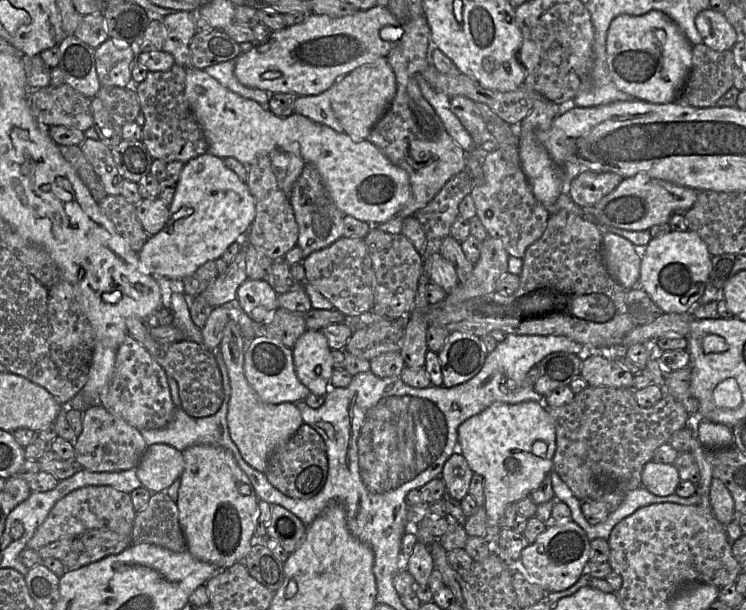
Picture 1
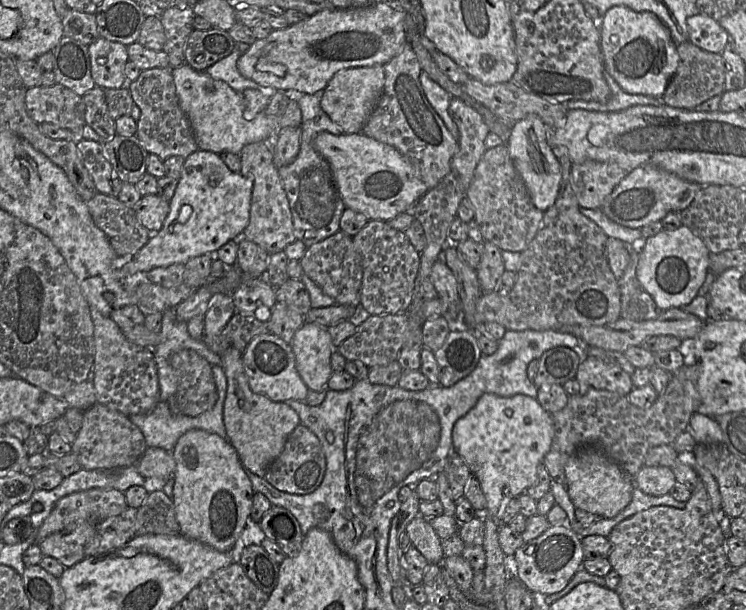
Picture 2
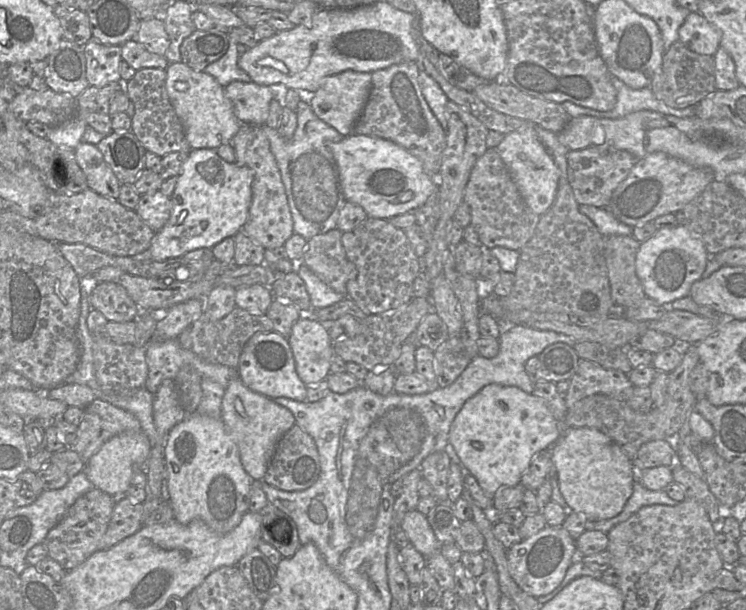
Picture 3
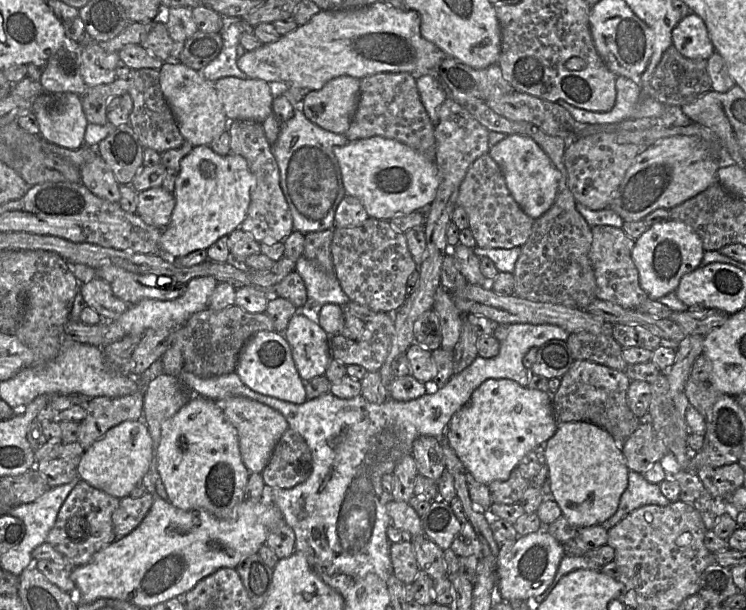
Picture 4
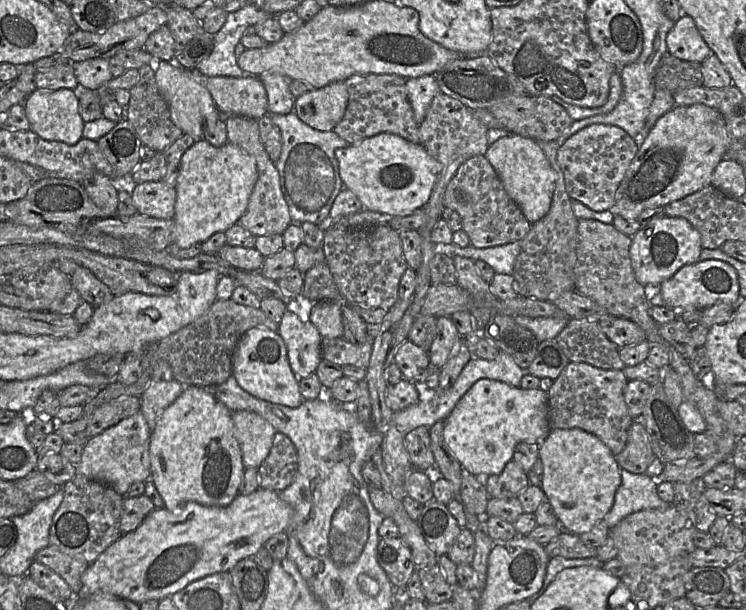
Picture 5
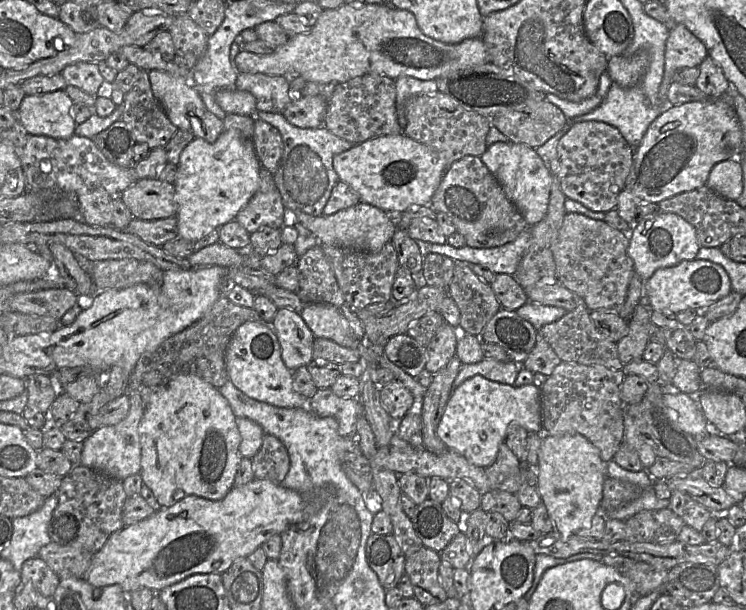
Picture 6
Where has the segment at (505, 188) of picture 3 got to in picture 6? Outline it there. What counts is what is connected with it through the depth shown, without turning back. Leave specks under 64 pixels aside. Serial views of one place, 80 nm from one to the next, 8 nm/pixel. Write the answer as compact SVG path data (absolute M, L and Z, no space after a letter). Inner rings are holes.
M465 156L453 162L431 200L436 213L447 214L456 232L473 248L493 248L513 242L528 225L514 204L506 197L498 180L480 157Z

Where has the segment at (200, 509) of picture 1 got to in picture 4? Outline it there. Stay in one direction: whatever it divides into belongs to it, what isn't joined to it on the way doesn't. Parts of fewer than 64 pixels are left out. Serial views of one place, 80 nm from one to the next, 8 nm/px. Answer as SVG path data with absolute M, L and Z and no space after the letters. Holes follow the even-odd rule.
M194 394L175 415L166 420L162 425L156 458L168 501L180 510L201 509L217 518L228 518L234 507L246 499L250 472L242 462L238 434L225 417L221 404L214 400Z

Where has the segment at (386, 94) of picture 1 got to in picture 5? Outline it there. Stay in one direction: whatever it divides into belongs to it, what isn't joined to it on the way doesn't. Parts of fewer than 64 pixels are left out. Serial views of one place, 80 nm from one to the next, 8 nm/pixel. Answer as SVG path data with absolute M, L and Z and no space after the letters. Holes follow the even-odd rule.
M344 81L311 89L296 98L294 112L299 119L319 131L333 131L342 120L349 93Z

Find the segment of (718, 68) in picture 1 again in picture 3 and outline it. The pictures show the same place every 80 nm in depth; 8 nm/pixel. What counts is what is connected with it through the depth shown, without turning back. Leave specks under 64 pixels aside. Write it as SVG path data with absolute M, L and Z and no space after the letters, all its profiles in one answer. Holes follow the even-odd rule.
M675 42L666 50L660 73L654 77L649 89L669 107L685 109L696 106L716 91L714 57L697 54L681 42Z

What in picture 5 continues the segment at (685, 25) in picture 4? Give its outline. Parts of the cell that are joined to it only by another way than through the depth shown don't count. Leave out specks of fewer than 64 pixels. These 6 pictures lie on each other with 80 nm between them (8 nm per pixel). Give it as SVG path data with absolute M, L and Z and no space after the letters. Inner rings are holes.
M689 15L675 22L667 35L666 43L667 52L684 61L702 63L713 53Z

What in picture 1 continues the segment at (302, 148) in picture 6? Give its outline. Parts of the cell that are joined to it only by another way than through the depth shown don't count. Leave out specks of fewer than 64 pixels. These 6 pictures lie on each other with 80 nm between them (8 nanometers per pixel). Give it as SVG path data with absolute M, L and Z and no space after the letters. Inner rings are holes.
M336 82L328 90L318 95L298 96L295 100L294 112L314 122L326 125L338 133L343 133L343 127L331 106L331 100L335 90ZM305 164L291 191L289 201L299 229L298 245L302 249L303 258L329 247L343 237L345 215L336 207L314 165Z

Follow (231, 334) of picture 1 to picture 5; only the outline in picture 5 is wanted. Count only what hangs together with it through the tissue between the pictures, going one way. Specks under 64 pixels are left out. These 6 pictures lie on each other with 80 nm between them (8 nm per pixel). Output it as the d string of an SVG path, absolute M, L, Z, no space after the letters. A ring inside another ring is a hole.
M234 411L231 416L245 468L258 469L270 452L277 430L262 416L252 411Z

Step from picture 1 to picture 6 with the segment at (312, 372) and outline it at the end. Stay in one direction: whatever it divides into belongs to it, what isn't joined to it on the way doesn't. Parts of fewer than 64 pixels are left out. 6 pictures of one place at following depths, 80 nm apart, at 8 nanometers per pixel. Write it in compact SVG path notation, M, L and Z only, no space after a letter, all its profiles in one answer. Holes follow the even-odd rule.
M280 308L270 326L278 338L281 358L292 373L313 361L315 336L299 314L289 308Z

